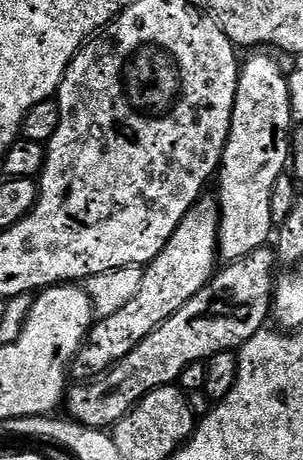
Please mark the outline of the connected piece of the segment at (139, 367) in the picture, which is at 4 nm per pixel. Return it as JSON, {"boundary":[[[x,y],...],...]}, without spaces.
{"boundary":[[[268,247],[255,249],[250,255],[225,264],[207,287],[198,291],[190,303],[178,307],[166,323],[146,335],[126,359],[102,377],[73,384],[66,393],[67,416],[87,428],[111,430],[150,391],[163,385],[176,385],[190,363],[239,350],[269,324],[274,309],[272,268],[277,265],[277,254]]]}

